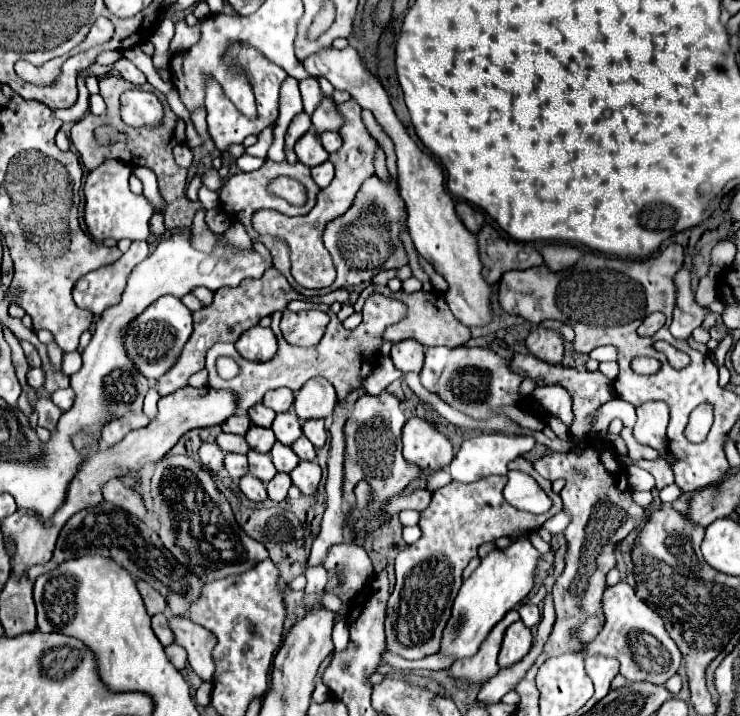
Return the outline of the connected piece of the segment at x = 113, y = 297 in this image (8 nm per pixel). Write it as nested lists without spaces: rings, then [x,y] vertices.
[[[134,241],[130,249],[112,265],[104,265],[84,277],[74,285],[74,301],[78,307],[92,311],[96,317],[102,315],[108,307],[120,301],[120,295],[126,287],[126,277],[148,257],[148,243]]]

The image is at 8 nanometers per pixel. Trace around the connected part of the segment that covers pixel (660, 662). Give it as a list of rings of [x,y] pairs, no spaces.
[[[620,581],[604,589],[602,595],[602,613],[606,617],[600,635],[582,647],[586,655],[608,655],[620,661],[620,675],[626,681],[648,681],[648,683],[666,683],[680,667],[682,655],[676,643],[664,629],[662,617],[652,611],[642,599],[636,597],[634,589]]]

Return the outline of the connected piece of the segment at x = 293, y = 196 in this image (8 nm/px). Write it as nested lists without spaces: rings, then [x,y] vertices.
[[[292,177],[272,179],[272,185],[268,185],[268,191],[272,195],[278,195],[278,197],[286,199],[292,205],[304,205],[304,187]]]

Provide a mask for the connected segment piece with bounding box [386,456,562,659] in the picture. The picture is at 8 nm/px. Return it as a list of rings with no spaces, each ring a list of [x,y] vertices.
[[[519,456],[514,460],[518,460],[518,470],[530,473],[540,485],[542,489],[546,489],[548,495],[554,497],[554,505],[550,507],[548,513],[542,515],[534,515],[534,513],[522,513],[518,509],[512,509],[512,505],[508,505],[504,501],[503,489],[507,483],[507,476],[492,475],[486,479],[480,479],[476,483],[448,483],[446,487],[438,489],[432,493],[432,501],[430,505],[420,511],[420,521],[418,527],[422,529],[422,537],[412,543],[406,545],[398,555],[396,555],[396,585],[394,591],[390,593],[388,599],[388,615],[386,615],[386,649],[404,657],[404,659],[422,659],[426,655],[434,655],[440,649],[440,639],[442,639],[442,631],[450,619],[450,609],[452,609],[452,601],[460,589],[462,583],[462,571],[464,567],[470,563],[472,557],[478,555],[478,547],[482,543],[488,541],[496,541],[500,537],[510,537],[514,531],[534,531],[538,527],[542,527],[542,523],[550,517],[554,517],[556,513],[562,511],[562,499],[560,495],[556,495],[552,491],[552,483],[544,477],[540,477],[534,471],[532,461]]]

